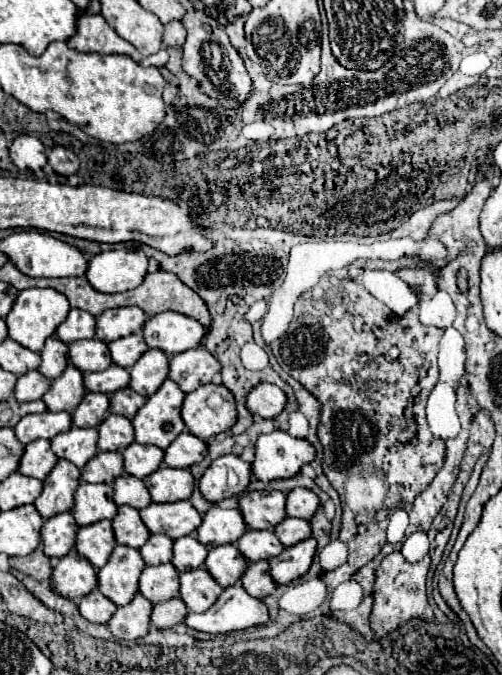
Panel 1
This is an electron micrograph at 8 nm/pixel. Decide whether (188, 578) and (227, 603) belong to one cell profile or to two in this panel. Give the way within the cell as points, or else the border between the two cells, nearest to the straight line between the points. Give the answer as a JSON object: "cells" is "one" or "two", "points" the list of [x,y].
{"cells":"two","points":[[188,612],[204,613],[207,611],[211,605],[215,604],[219,595],[223,592],[223,588]]}

